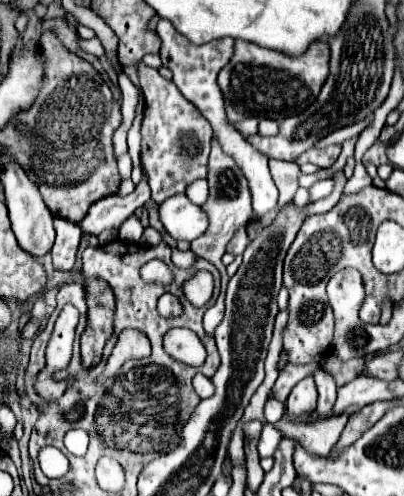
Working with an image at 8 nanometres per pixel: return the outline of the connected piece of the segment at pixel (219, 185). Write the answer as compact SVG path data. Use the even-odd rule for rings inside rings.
M212 139L212 153L210 153L210 161L208 161L208 183L210 183L210 197L208 201L202 205L202 209L208 215L208 229L204 235L200 235L198 239L192 241L192 251L202 257L208 259L212 265L216 265L216 269L222 275L222 291L218 301L206 311L204 315L204 329L208 335L214 333L214 327L222 321L224 315L224 295L226 295L226 283L228 283L228 273L226 267L222 263L222 255L226 253L226 243L234 237L234 233L250 223L250 215L252 215L252 195L250 195L250 185L246 183L246 177L242 175L242 169L234 163L234 159L230 155L226 155L222 151L222 145L218 145L216 139Z

